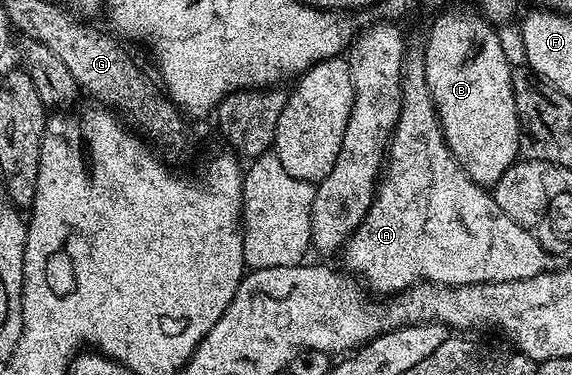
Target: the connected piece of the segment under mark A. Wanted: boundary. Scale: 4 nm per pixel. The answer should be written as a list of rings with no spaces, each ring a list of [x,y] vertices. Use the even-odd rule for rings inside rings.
[[[410,45],[407,46],[405,51],[402,73],[402,108],[400,109],[398,124],[394,126],[394,133],[390,137],[390,145],[384,160],[384,174],[381,176],[374,200],[364,217],[364,221],[351,233],[350,240],[346,242],[345,247],[340,252],[340,258],[346,262],[347,268],[345,267],[345,270],[347,272],[355,271],[355,273],[350,273],[357,276],[367,288],[370,286],[374,291],[383,291],[381,294],[386,297],[397,295],[399,291],[407,291],[410,287],[418,286],[419,283],[437,283],[440,287],[467,287],[472,283],[507,283],[508,281],[536,277],[537,275],[543,275],[545,271],[555,270],[555,256],[546,251],[544,245],[540,245],[540,241],[536,241],[536,237],[532,237],[532,233],[528,233],[520,225],[516,225],[516,221],[512,221],[512,217],[508,217],[508,213],[504,213],[504,209],[500,209],[500,205],[496,205],[493,194],[487,188],[481,187],[476,181],[472,181],[472,177],[468,177],[468,173],[464,173],[464,169],[448,149],[442,126],[438,120],[438,110],[434,107],[428,89],[426,61],[421,46],[414,47],[414,45]]]

